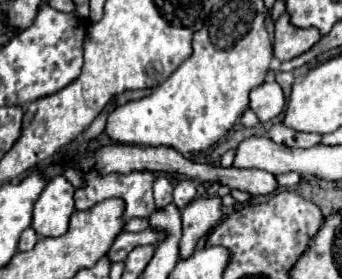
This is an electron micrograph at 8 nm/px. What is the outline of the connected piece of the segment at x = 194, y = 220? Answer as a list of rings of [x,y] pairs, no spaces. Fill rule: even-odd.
[[[217,194],[195,198],[183,210],[183,238],[179,244],[181,258],[189,258],[193,254],[197,240],[209,234],[221,220],[221,216],[221,198]]]

